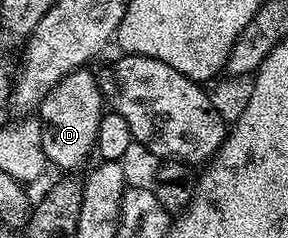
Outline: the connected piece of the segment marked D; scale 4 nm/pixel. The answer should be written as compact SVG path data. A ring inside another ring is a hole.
M81 69L62 77L50 93L40 102L38 122L41 129L42 149L52 167L61 167L61 172L76 173L96 150L98 125L106 110L100 80L92 69Z

